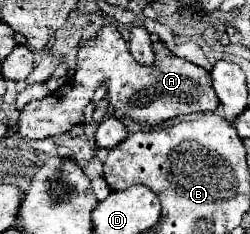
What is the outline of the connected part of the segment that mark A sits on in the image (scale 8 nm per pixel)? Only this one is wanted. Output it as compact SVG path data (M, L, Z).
M104 25L96 33L96 39L88 43L80 47L74 77L46 99L32 101L20 111L20 135L28 139L46 139L68 133L74 125L82 125L86 105L92 101L93 94L104 82L107 85L106 97L116 117L128 117L140 125L158 125L178 115L216 111L218 97L212 89L210 73L194 63L188 63L182 57L176 57L163 42L153 43L156 61L152 65L140 65L130 55L126 41L118 33L118 29L112 25Z

